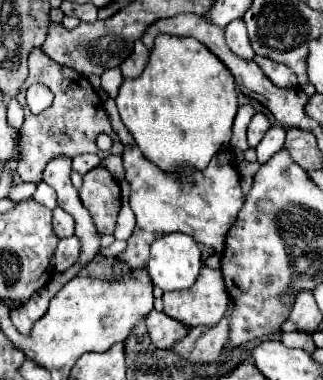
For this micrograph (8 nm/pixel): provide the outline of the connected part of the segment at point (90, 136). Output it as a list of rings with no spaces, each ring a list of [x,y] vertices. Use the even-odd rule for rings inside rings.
[[[35,48],[31,52],[31,56],[29,56],[29,76],[27,76],[25,84],[21,86],[21,90],[17,94],[17,100],[19,100],[19,104],[25,110],[25,122],[21,126],[23,144],[21,144],[19,166],[17,166],[17,172],[19,172],[23,182],[39,184],[43,180],[43,170],[45,170],[47,162],[51,158],[55,158],[55,156],[69,156],[69,158],[73,158],[77,154],[91,152],[91,154],[97,154],[97,156],[105,158],[107,154],[121,154],[123,152],[123,144],[117,138],[115,130],[111,128],[111,122],[109,122],[109,118],[105,116],[105,110],[103,110],[103,102],[101,102],[99,94],[93,90],[93,86],[89,84],[89,80],[83,74],[53,62],[39,48]],[[35,82],[41,82],[41,84],[49,86],[51,92],[55,94],[53,104],[45,112],[41,112],[37,116],[33,116],[29,112],[27,102],[25,102],[25,92]],[[99,134],[109,134],[111,136],[113,148],[109,152],[101,152],[97,148],[95,142],[97,142]]]

